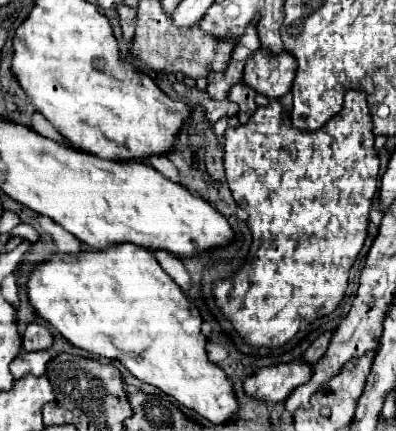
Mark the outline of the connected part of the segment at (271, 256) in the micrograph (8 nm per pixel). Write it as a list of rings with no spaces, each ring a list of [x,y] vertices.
[[[349,90],[345,92],[345,102],[343,108],[337,116],[333,116],[325,126],[321,126],[315,132],[303,132],[297,130],[291,124],[289,114],[279,106],[279,100],[271,100],[267,106],[259,106],[257,112],[251,116],[251,120],[247,124],[241,124],[237,128],[227,128],[225,132],[225,174],[227,174],[227,182],[229,188],[233,192],[233,198],[238,206],[241,206],[249,214],[247,225],[251,228],[253,234],[253,244],[249,250],[249,260],[247,264],[243,264],[243,268],[229,280],[221,280],[213,284],[213,294],[217,300],[217,306],[223,310],[223,314],[233,322],[233,326],[237,328],[237,332],[243,336],[243,340],[251,346],[267,346],[267,348],[279,348],[283,346],[287,340],[291,340],[301,322],[313,322],[317,318],[323,318],[327,314],[331,314],[347,288],[347,278],[349,278],[349,268],[353,266],[357,254],[363,248],[363,242],[367,238],[367,222],[369,222],[369,212],[371,212],[371,204],[377,192],[377,174],[379,174],[379,156],[373,150],[375,148],[375,136],[373,136],[373,120],[369,114],[369,106],[367,106],[367,96],[361,90]]]

